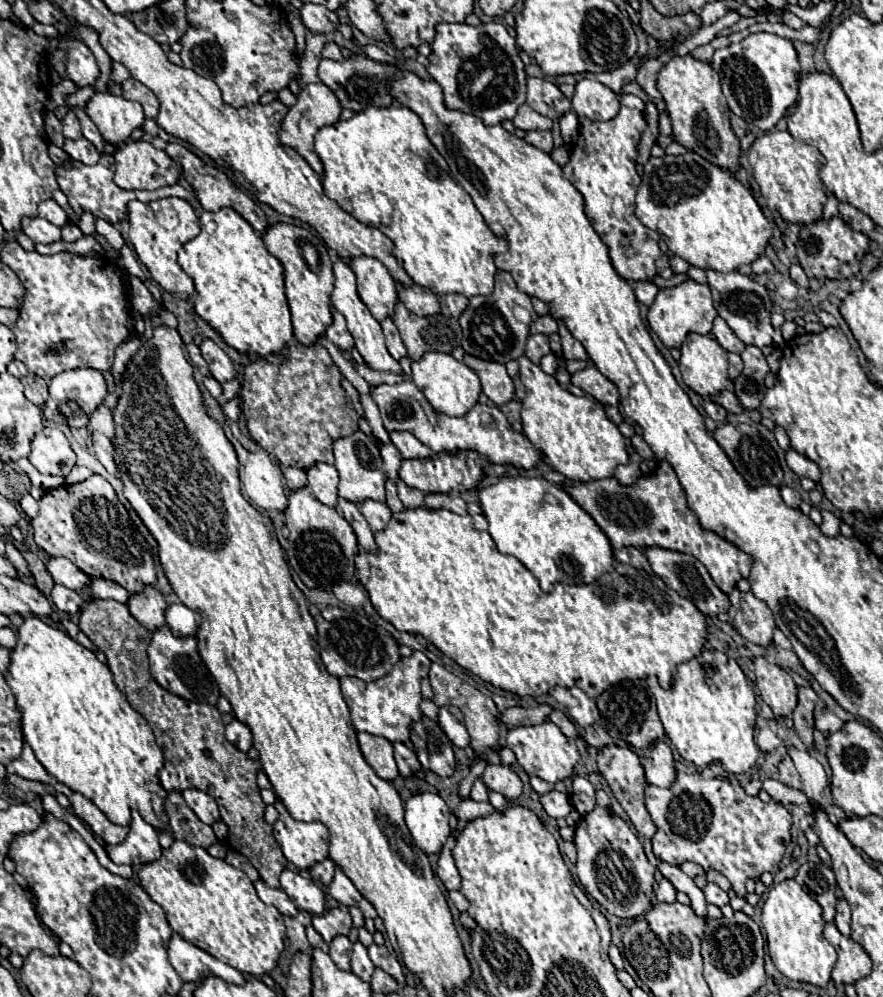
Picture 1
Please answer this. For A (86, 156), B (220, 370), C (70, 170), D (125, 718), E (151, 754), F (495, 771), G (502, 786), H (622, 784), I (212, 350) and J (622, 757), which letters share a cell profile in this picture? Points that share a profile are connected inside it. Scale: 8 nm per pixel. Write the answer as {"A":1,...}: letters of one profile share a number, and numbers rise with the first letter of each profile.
{"A":1,"B":2,"C":3,"D":4,"E":4,"F":5,"G":5,"H":6,"I":2,"J":6}

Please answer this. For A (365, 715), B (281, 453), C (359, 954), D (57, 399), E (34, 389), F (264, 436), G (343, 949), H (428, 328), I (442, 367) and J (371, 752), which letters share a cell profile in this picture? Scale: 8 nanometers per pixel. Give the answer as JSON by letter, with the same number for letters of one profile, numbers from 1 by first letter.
{"A":1,"B":2,"C":3,"D":4,"E":5,"F":2,"G":6,"H":7,"I":8,"J":9}

